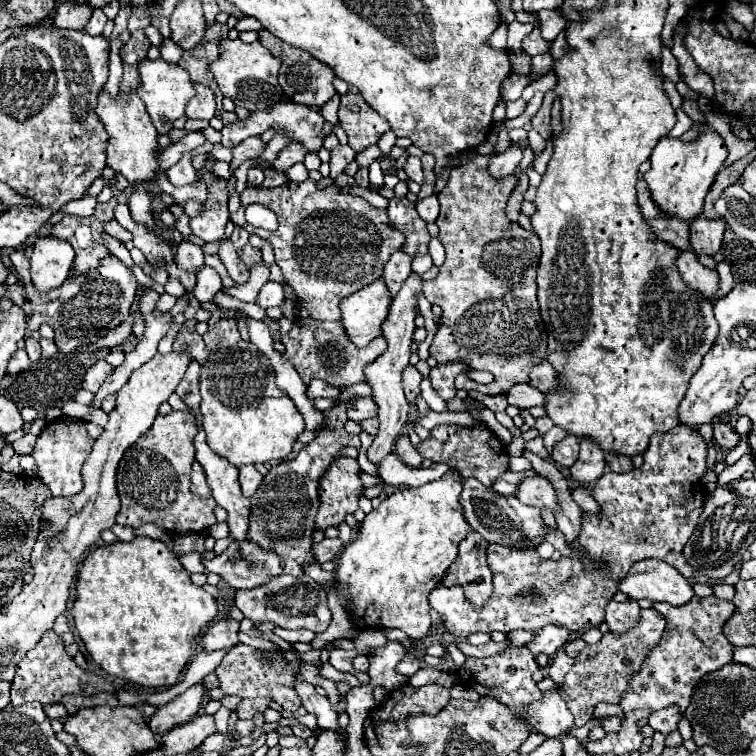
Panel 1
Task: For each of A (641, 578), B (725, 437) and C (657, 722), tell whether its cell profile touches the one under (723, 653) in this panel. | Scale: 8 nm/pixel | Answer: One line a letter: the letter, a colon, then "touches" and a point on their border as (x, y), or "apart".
A: touches (672, 604)
B: apart
C: touches (669, 706)

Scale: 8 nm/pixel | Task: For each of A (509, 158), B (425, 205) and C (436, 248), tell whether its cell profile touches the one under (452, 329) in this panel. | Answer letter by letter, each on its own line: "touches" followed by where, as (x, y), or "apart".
A: touches (493, 176)
B: touches (439, 207)
C: touches (444, 248)

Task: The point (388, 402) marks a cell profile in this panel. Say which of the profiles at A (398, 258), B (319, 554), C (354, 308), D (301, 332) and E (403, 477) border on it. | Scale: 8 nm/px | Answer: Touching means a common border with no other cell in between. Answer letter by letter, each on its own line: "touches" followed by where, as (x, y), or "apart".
A: touches (401, 286)
B: apart
C: touches (385, 317)
D: touches (377, 357)
E: touches (384, 457)

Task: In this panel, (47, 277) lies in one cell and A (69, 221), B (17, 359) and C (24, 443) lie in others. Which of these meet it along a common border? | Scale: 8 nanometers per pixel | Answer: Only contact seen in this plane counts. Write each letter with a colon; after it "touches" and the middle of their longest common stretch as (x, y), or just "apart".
A: touches (72, 249)
B: apart
C: apart

